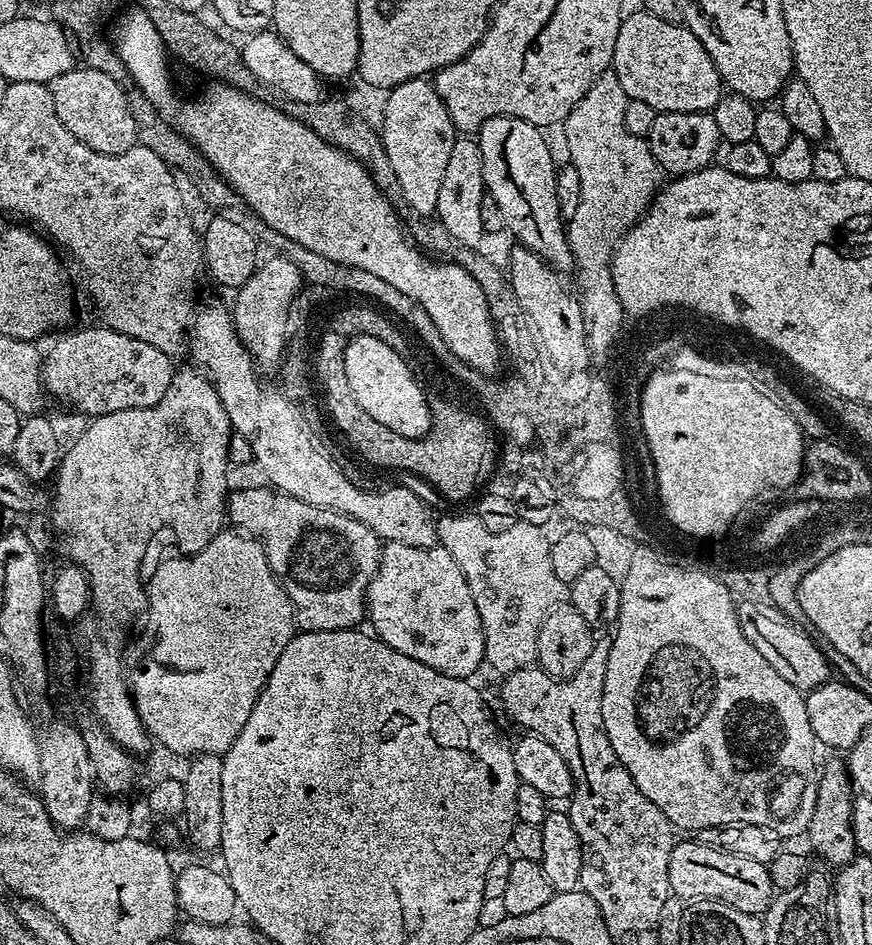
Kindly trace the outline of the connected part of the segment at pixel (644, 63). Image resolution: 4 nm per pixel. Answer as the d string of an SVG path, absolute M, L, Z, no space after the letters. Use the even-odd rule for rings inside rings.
M647 19L637 26L628 44L628 57L624 60L625 94L633 96L636 104L645 104L661 114L719 109L726 85L703 39L684 24Z

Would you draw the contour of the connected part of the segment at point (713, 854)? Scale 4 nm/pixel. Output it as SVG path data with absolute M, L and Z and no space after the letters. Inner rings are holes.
M688 844L679 849L674 860L672 883L677 897L684 900L712 900L716 904L726 904L730 908L742 910L742 914L767 917L767 912L776 904L776 880L772 877L773 869L762 862L750 862L750 858L742 858L738 854L725 852L719 846L711 848L708 844Z

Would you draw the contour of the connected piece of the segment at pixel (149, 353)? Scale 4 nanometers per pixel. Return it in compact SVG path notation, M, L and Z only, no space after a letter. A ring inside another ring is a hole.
M107 326L86 328L73 336L64 336L46 356L46 386L60 400L73 404L88 418L114 414L122 410L135 408L153 408L163 404L173 391L176 380L177 361L162 350L150 346L150 342L138 342L138 338L130 338L121 332L114 332Z

